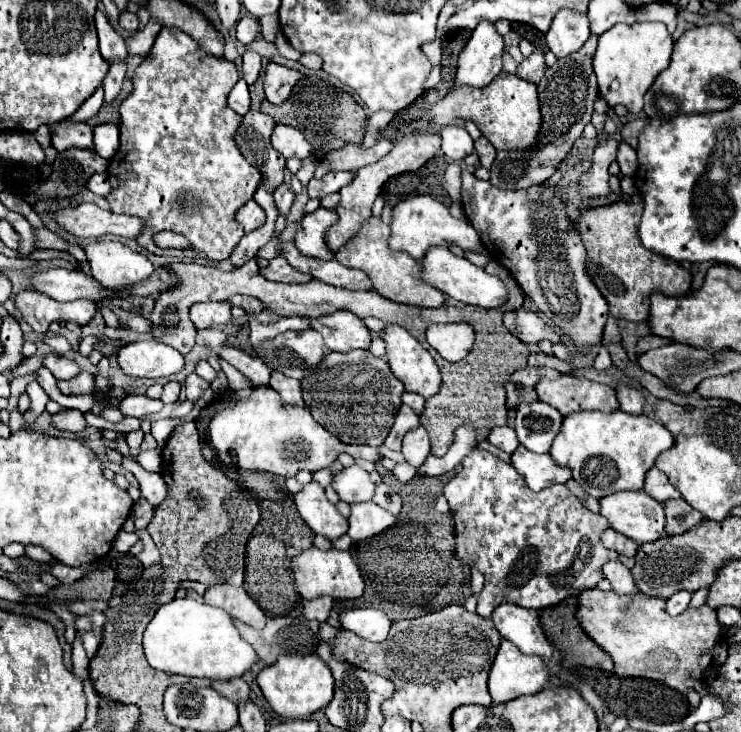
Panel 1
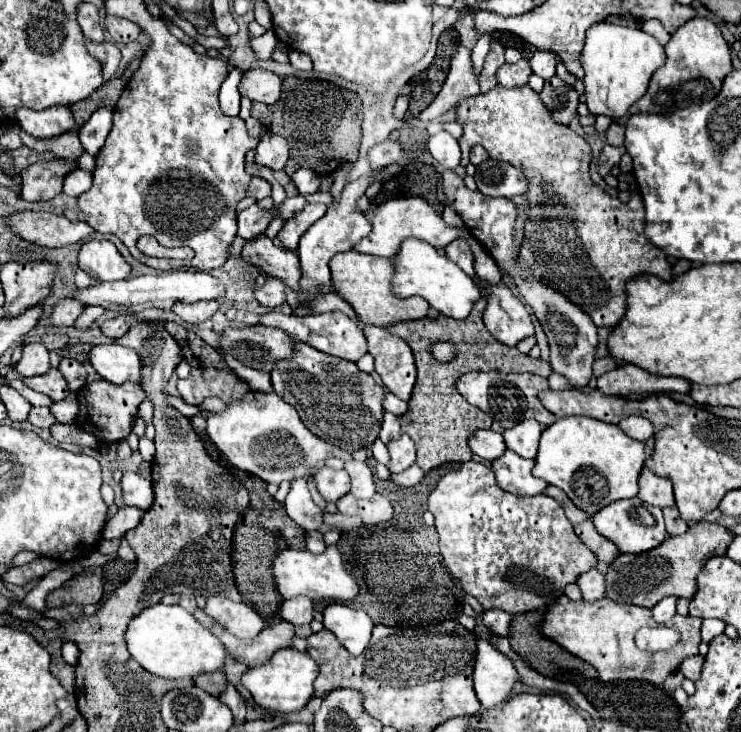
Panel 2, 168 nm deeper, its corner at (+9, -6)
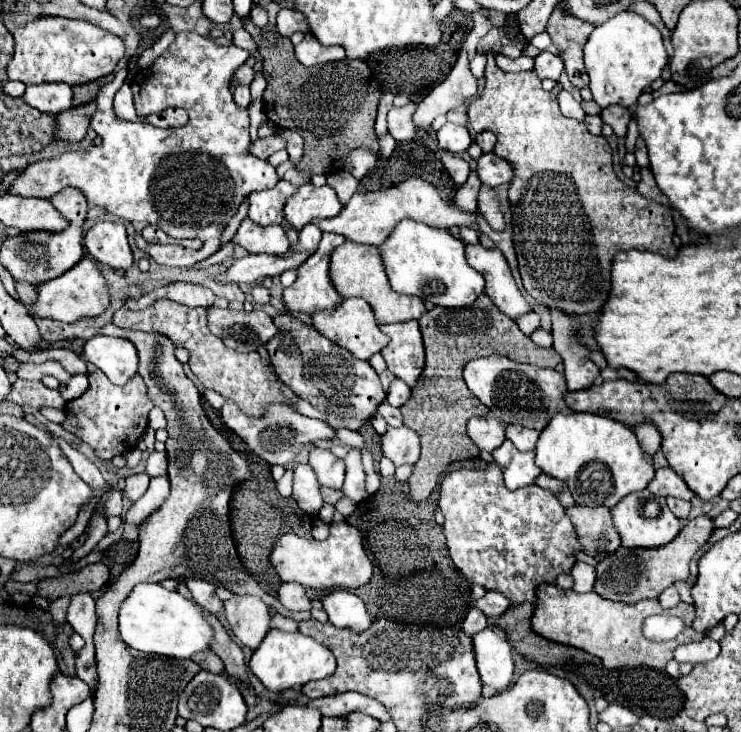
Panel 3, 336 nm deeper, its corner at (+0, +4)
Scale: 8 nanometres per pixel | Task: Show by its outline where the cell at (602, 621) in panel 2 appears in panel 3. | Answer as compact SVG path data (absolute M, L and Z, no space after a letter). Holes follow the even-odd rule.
M541 584L541 588L537 588L537 602L535 602L535 612L531 616L531 628L533 628L533 632L537 632L539 636L543 636L547 640L575 646L575 648L581 648L581 650L601 658L603 666L609 670L623 668L623 666L631 666L631 668L649 666L655 670L663 670L665 664L673 658L673 650L677 646L703 640L703 636L693 632L693 628L691 628L693 618L695 618L695 608L685 602L679 602L675 608L665 612L657 600L641 600L637 604L621 604L621 602L605 600L605 598L597 596L595 592L577 594L573 590L561 590L555 584ZM653 614L677 616L685 622L685 630L673 640L649 642L643 636L641 626L643 626L643 620Z

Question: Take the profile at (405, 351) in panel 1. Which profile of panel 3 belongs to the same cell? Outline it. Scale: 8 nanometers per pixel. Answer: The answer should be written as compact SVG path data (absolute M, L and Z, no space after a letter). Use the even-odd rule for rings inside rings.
M417 320L401 324L385 324L381 332L391 336L391 342L381 350L387 368L401 378L409 388L415 386L425 364L425 350Z

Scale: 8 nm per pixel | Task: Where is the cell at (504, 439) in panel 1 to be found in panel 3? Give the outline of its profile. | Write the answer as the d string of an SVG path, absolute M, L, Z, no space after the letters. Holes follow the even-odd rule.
M471 418L467 422L467 436L479 450L493 452L505 440L505 426L493 418Z

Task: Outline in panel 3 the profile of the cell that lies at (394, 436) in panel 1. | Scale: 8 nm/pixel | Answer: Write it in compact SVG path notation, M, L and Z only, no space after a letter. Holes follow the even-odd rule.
M381 402L379 408L377 408L377 412L385 418L385 422L387 422L389 426L401 426L401 424L403 424L403 420L401 420L401 410L399 410L399 408L393 408L389 402Z

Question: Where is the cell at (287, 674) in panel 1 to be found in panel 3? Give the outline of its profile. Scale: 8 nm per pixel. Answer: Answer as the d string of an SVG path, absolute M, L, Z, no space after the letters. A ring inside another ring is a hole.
M269 630L263 644L253 652L253 658L249 662L251 672L263 682L263 686L271 692L289 690L295 686L303 686L311 680L327 678L335 672L335 656L325 648L323 644L315 642L309 636L303 636L301 632L281 632L281 630Z

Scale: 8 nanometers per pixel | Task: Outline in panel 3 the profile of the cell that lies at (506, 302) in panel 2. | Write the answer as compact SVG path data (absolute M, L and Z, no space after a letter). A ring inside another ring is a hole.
M481 244L465 246L465 258L467 264L485 278L485 294L493 300L493 304L497 304L497 308L501 308L501 312L513 320L531 312L511 276L507 260L497 248L485 248Z

